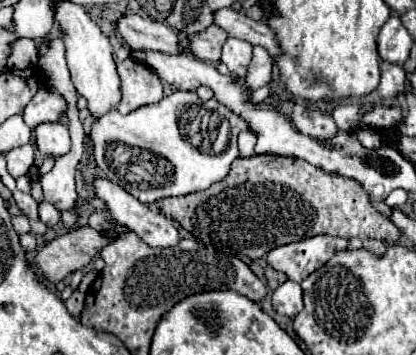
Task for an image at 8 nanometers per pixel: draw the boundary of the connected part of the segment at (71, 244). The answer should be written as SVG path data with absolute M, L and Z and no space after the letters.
M113 223L111 237L99 233L99 231L93 229L91 225L83 225L83 227L77 227L77 229L71 229L69 233L61 235L61 237L55 237L53 241L49 241L49 243L37 253L37 265L39 265L39 269L41 269L41 275L47 277L47 279L53 281L53 283L59 283L59 281L63 281L67 275L71 275L73 271L87 267L87 265L93 261L93 257L99 255L99 251L101 251L105 245L109 245L111 241L119 239L119 237L125 235L125 233L129 233L129 229L123 227L123 225L119 225L119 223Z

